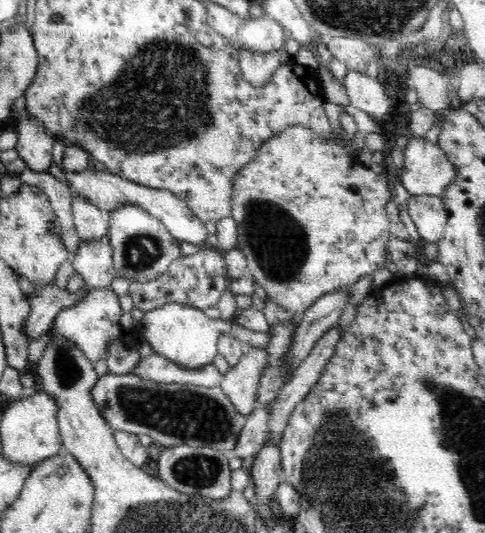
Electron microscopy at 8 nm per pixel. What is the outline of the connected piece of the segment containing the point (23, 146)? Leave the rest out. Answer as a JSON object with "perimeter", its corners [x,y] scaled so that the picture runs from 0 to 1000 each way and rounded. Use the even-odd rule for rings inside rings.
{"perimeter":[[[47,214],[33,229],[37,265],[33,281],[56,315],[76,323],[97,321],[109,304],[107,278],[118,263],[95,236]]]}

